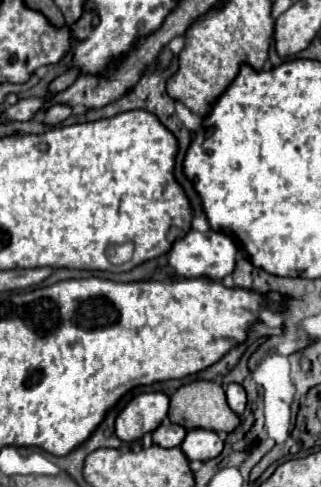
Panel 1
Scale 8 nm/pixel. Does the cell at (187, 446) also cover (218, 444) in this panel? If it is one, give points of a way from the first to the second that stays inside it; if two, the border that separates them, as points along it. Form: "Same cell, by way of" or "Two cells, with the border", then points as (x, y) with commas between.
Same cell, by way of (217, 448)

